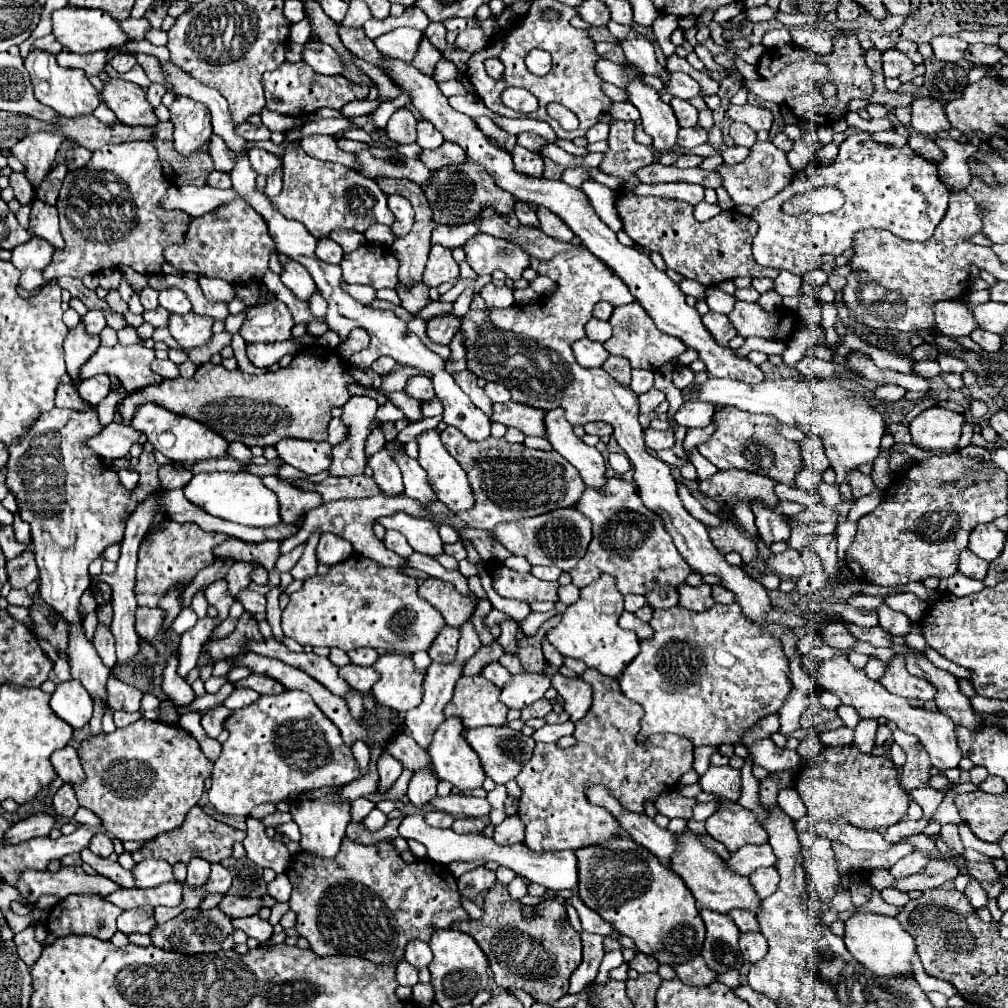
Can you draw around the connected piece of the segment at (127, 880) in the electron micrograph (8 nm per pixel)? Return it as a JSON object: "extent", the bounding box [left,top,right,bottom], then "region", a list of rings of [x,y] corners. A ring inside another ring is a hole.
{"extent":[80,849,136,889],"region":[[[90,849],[80,851],[80,855],[82,855],[84,863],[88,863],[90,867],[94,867],[100,875],[112,879],[116,885],[120,885],[120,887],[124,887],[124,889],[134,889],[134,887],[136,887],[136,885],[134,885],[134,875],[132,875],[132,871],[122,869],[120,863],[114,863],[114,861],[110,861],[110,859],[104,859],[104,857],[96,857]]]}

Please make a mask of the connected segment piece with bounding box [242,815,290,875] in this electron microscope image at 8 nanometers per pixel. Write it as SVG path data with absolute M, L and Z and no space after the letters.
M248 815L246 817L246 839L242 841L248 853L248 859L252 859L260 867L268 867L274 873L284 873L290 863L290 851L280 839L270 839L266 835L266 827L260 819Z

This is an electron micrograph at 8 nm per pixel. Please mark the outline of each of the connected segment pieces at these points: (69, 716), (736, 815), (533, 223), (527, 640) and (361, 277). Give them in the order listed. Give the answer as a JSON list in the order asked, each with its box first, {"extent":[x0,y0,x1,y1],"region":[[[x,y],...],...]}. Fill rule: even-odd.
[{"extent":[50,679,92,729],"region":[[[74,679],[56,687],[50,699],[50,707],[72,729],[82,729],[92,717],[92,697]]]},{"extent":[706,801,768,853],"region":[[[722,801],[722,807],[706,819],[706,831],[730,853],[748,843],[768,843],[768,833],[758,823],[756,815],[742,805],[730,801]]]},{"extent":[514,203,538,227],"region":[[[516,203],[516,211],[514,215],[520,219],[522,225],[528,225],[528,227],[538,227],[538,217],[536,217],[536,211],[532,211],[528,207],[528,203]]]},{"extent":[516,615,560,671],"region":[[[560,615],[550,619],[548,623],[544,623],[536,635],[532,637],[522,637],[516,639],[516,657],[520,659],[522,667],[530,669],[530,671],[542,671],[544,669],[544,655],[542,655],[542,639],[546,635],[546,631],[556,625],[560,621]]]},{"extent":[340,243,398,289],"region":[[[364,243],[356,251],[346,253],[340,267],[346,283],[362,283],[374,289],[394,289],[398,283],[398,261],[390,247]]]}]

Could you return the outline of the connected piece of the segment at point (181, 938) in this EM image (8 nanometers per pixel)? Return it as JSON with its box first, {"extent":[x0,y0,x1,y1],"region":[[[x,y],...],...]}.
{"extent":[150,909,234,953],"region":[[[188,909],[178,917],[170,919],[168,923],[154,927],[154,931],[150,933],[156,947],[164,951],[178,951],[178,953],[214,953],[222,949],[232,949],[234,947],[232,935],[234,935],[232,921],[230,917],[226,917],[226,913],[222,913],[222,909],[210,909],[210,911]]]}

